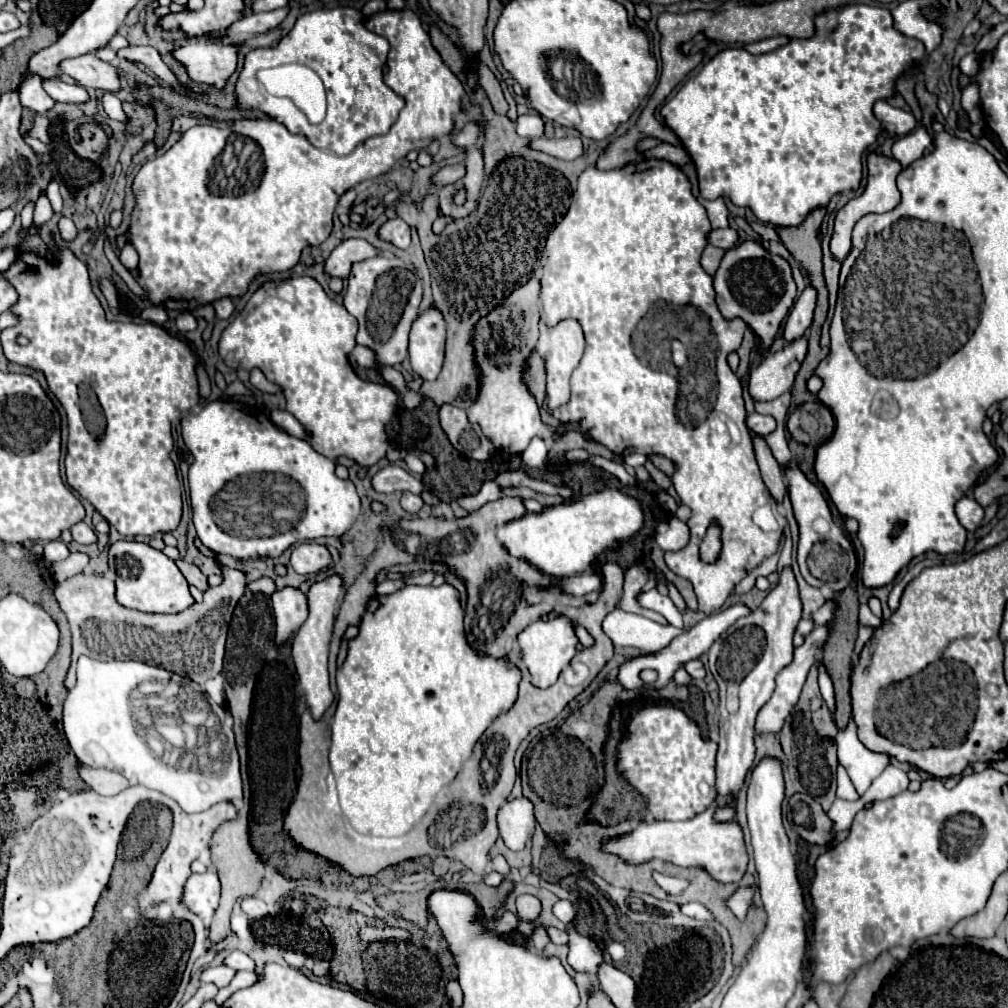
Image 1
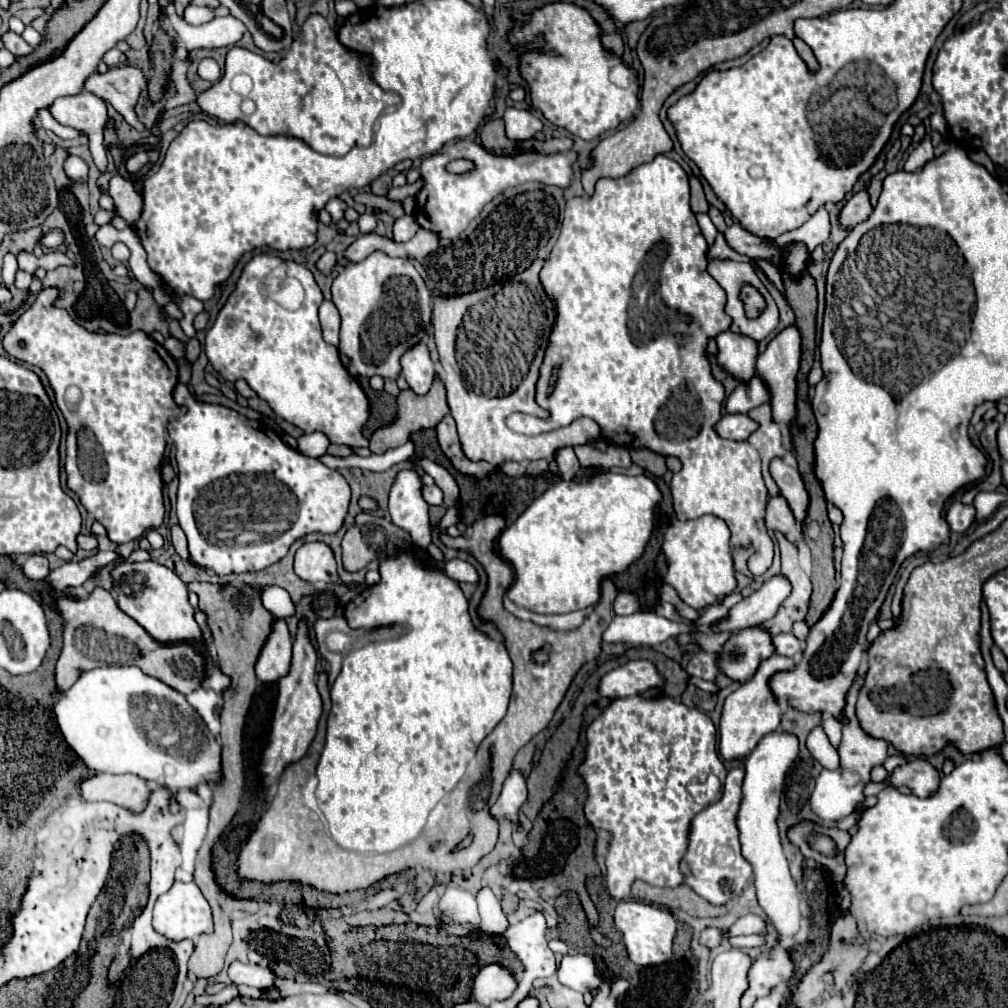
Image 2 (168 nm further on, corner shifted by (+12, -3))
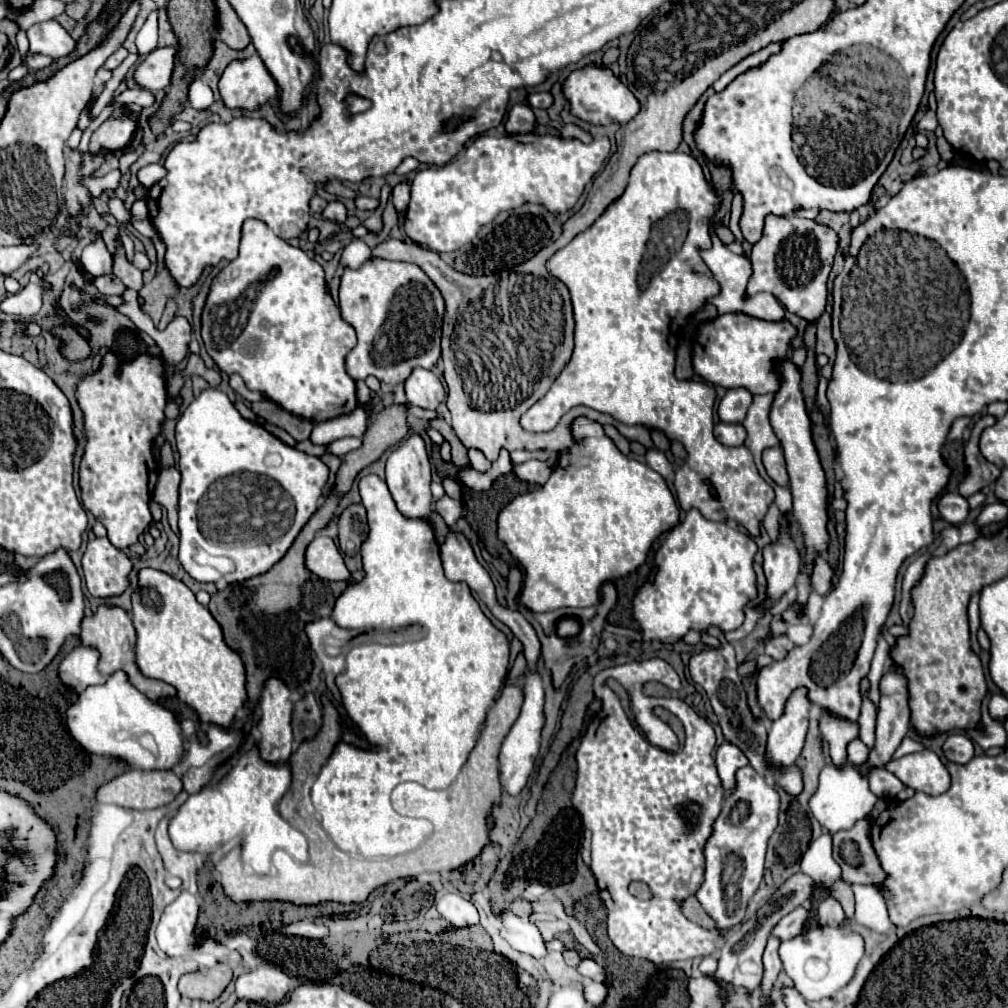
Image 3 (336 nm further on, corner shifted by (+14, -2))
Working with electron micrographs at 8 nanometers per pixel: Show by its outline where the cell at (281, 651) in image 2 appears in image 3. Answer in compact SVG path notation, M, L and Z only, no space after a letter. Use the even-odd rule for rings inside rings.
M269 677L263 685L259 701L261 721L257 725L257 731L261 755L271 763L287 761L293 745L291 735L293 703L289 701L289 689L281 679Z

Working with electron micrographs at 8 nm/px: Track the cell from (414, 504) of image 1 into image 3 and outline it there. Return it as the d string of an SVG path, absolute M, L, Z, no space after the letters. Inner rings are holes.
M413 435L409 441L405 441L397 451L391 453L387 459L387 487L393 495L393 501L397 503L397 509L407 519L427 519L431 515L431 465L425 451L425 443L419 435Z

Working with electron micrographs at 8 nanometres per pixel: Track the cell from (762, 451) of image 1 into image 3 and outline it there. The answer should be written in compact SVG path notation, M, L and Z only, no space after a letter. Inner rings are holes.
M817 555L817 559L813 559L813 575L809 579L819 595L825 595L831 589L831 577L833 569L829 567L825 555Z

